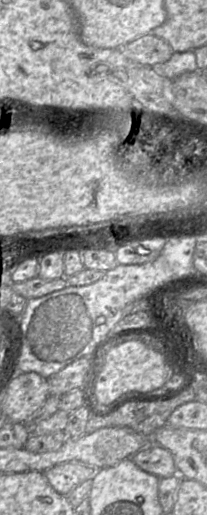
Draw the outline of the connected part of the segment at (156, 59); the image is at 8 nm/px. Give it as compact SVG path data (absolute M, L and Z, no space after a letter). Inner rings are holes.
M153 34L143 35L117 49L121 49L123 54L133 62L148 66L165 63L173 55L171 46Z

